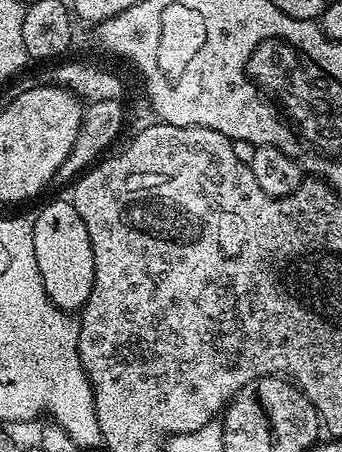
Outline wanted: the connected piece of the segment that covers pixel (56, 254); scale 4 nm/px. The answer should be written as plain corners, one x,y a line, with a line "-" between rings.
68,198
53,199
37,216
32,216
35,261
39,265
39,277
43,277
43,289
49,300
66,313
80,312
95,281
95,253
91,249
91,237
87,237
87,225

